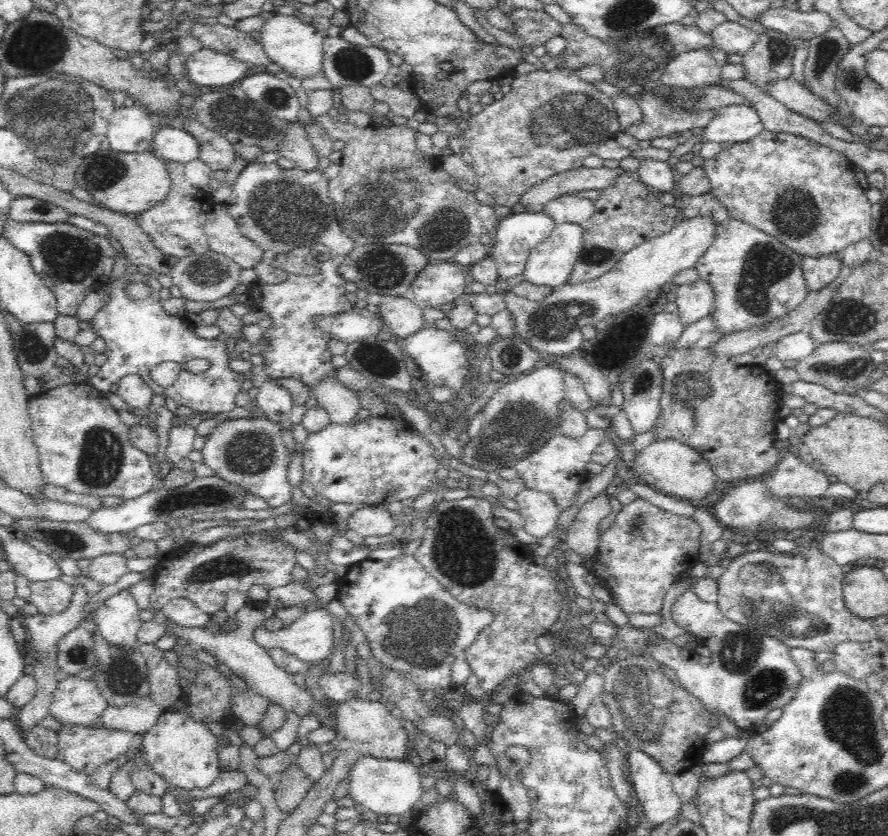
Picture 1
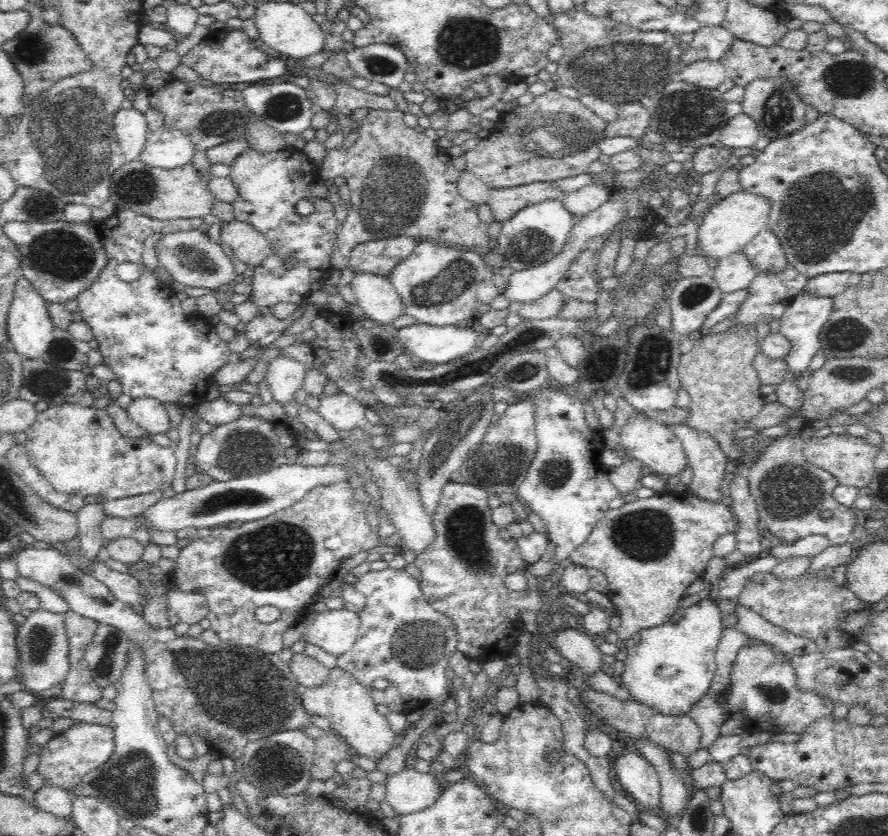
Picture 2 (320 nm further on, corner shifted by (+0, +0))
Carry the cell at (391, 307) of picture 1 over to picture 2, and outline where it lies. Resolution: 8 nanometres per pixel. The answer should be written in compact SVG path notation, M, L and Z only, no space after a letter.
M354 272L348 286L365 319L388 325L403 314L405 305L386 277L375 272Z

